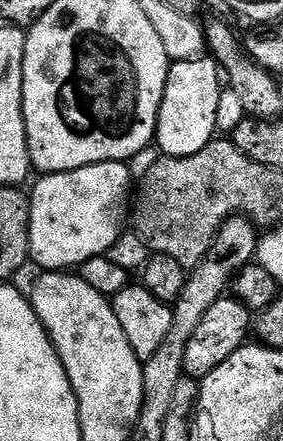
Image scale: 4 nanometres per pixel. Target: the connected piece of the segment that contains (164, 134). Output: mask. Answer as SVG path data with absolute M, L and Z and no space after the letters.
M200 57L172 63L167 70L167 84L155 126L154 142L164 156L180 159L201 153L216 138L217 105L221 98L221 68L214 58Z

